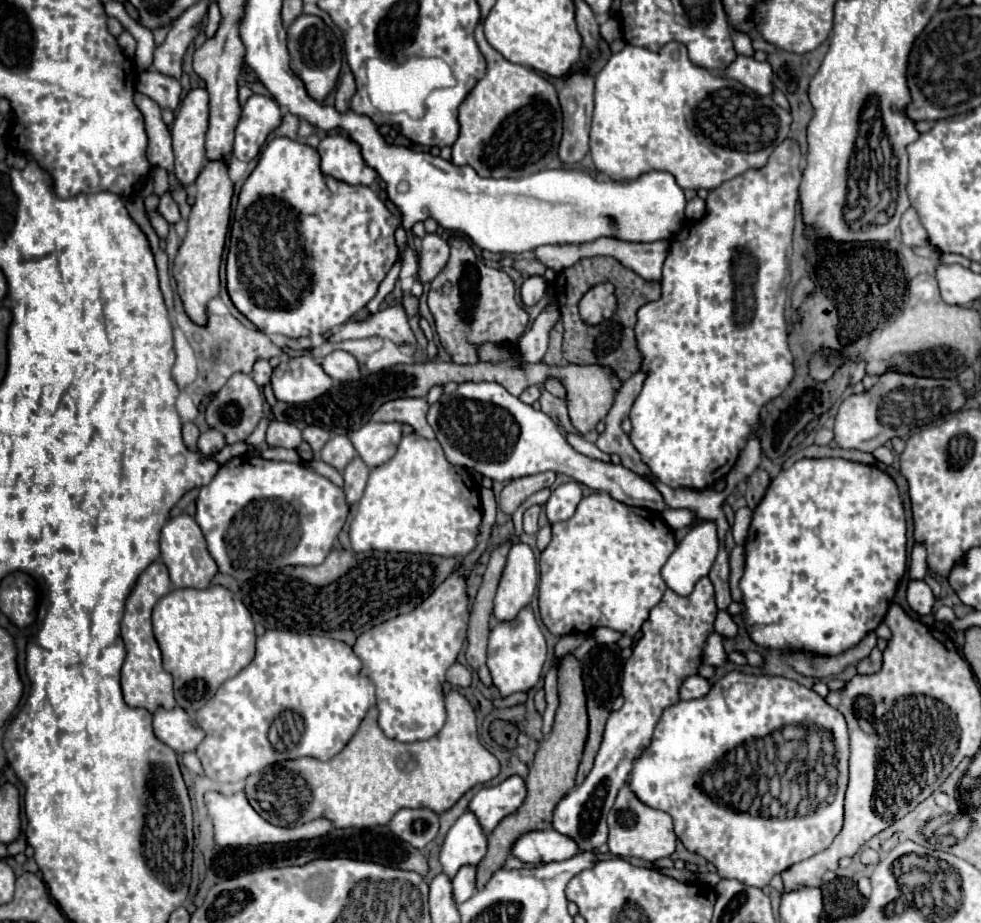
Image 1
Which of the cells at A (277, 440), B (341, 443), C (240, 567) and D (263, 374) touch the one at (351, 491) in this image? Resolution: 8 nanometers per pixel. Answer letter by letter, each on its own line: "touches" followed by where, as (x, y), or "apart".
A: apart
B: touches (349, 463)
C: touches (345, 499)
D: apart

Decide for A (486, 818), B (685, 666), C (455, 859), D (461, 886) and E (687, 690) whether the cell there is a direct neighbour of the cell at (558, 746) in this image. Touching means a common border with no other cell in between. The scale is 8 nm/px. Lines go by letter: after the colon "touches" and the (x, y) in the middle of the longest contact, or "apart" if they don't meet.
A: touches (514, 810)
B: touches (558, 802)
C: touches (485, 851)
D: touches (475, 878)
E: apart

